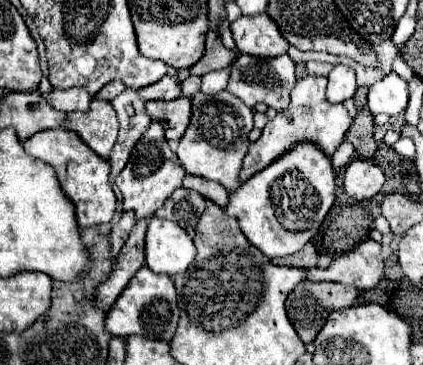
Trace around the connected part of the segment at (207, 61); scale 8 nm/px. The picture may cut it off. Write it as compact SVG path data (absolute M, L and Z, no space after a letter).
M208 31L206 33L206 51L204 51L202 59L196 65L190 67L190 75L202 77L202 75L206 75L210 71L224 69L224 67L228 67L232 63L232 59L234 59L234 53L228 51L212 31Z

